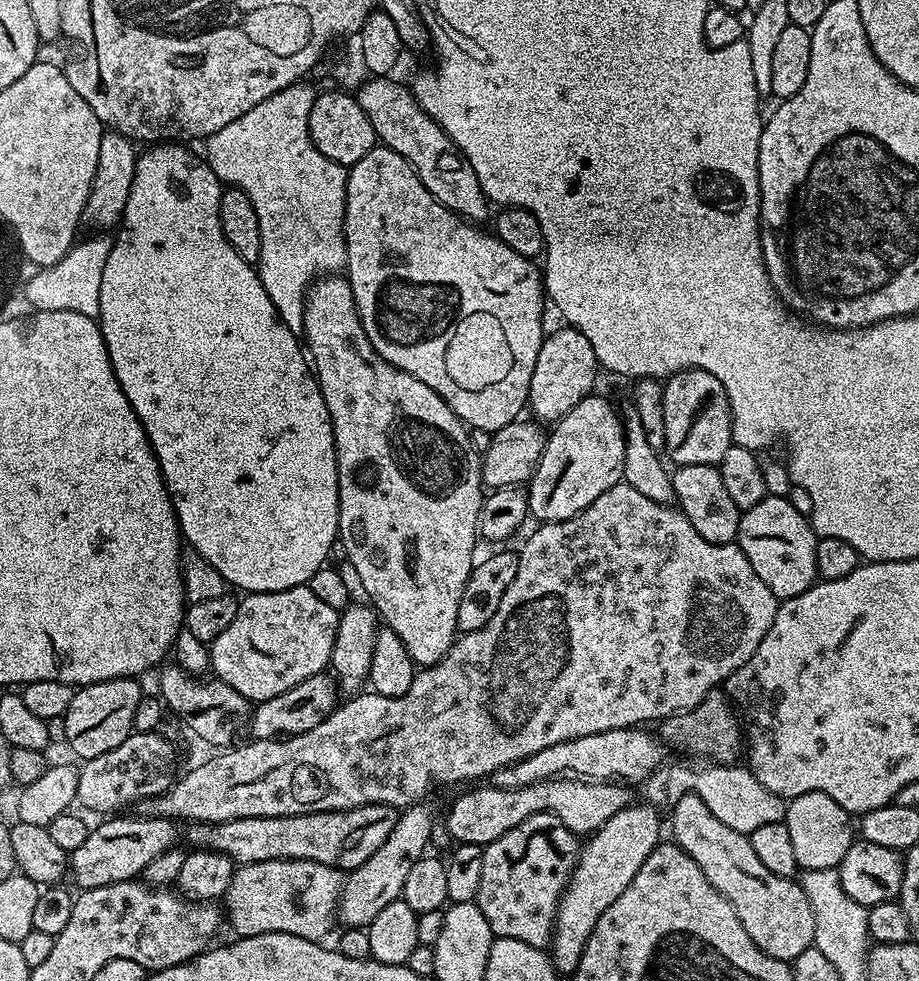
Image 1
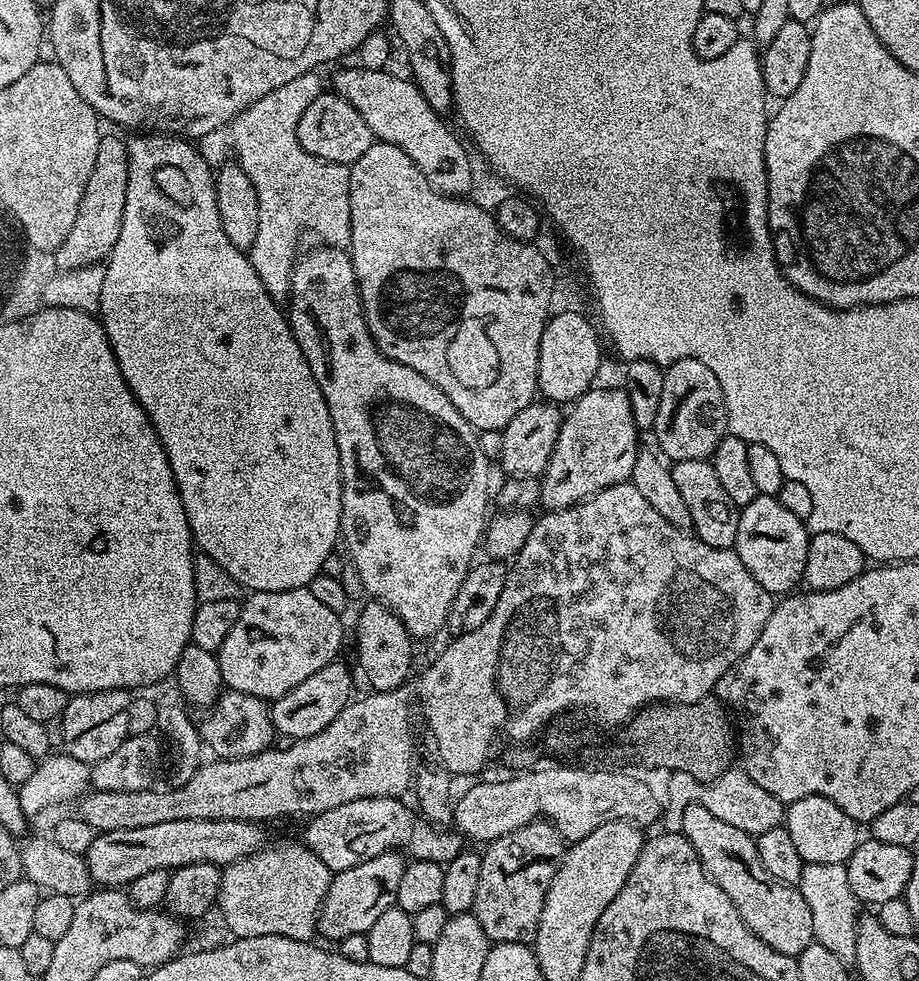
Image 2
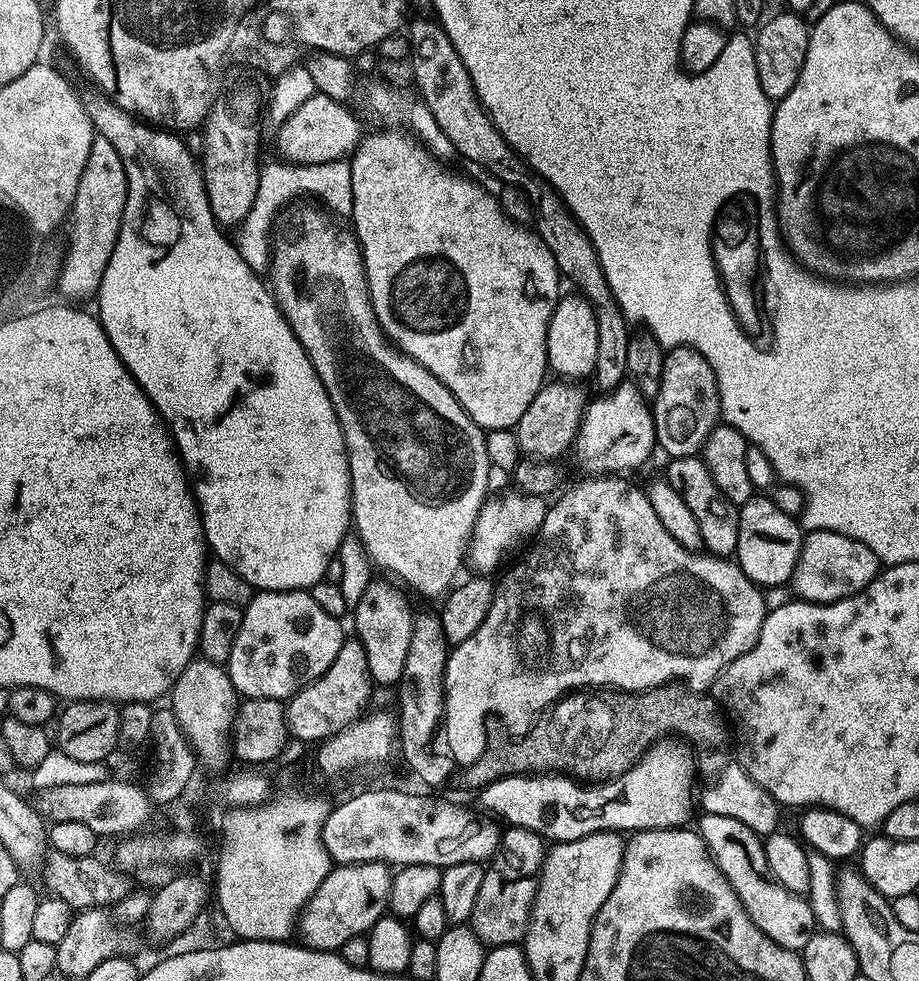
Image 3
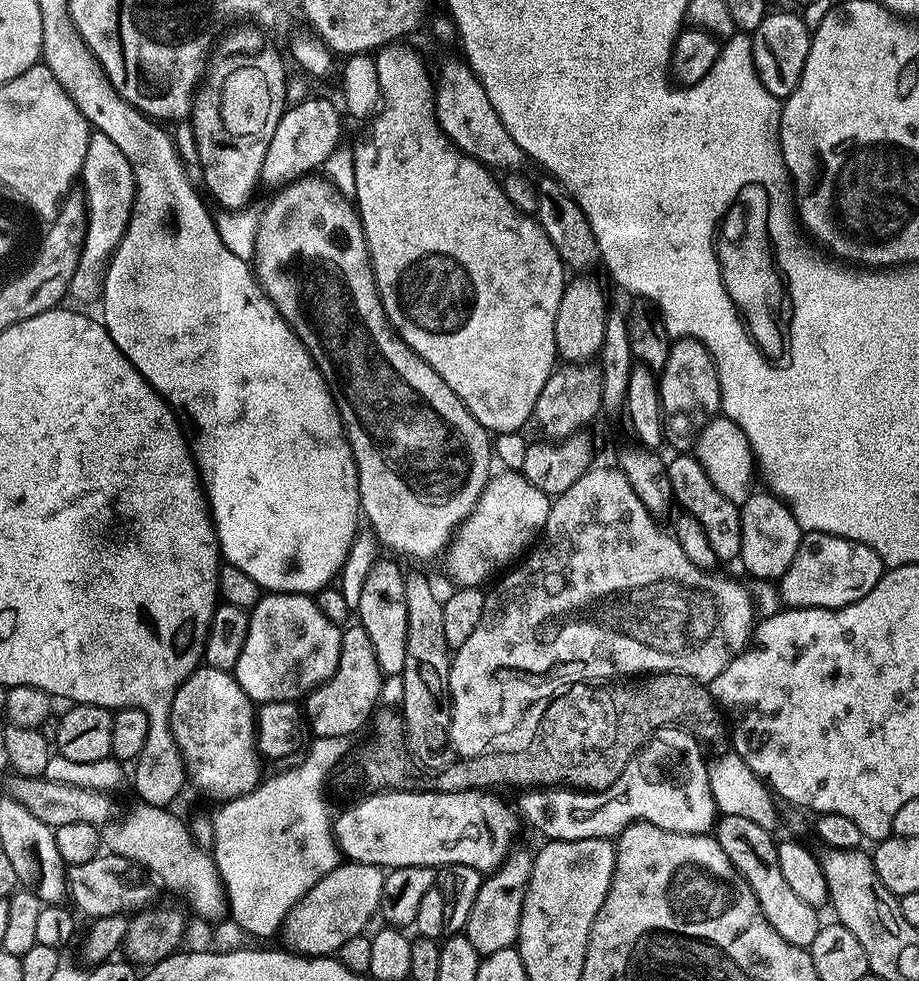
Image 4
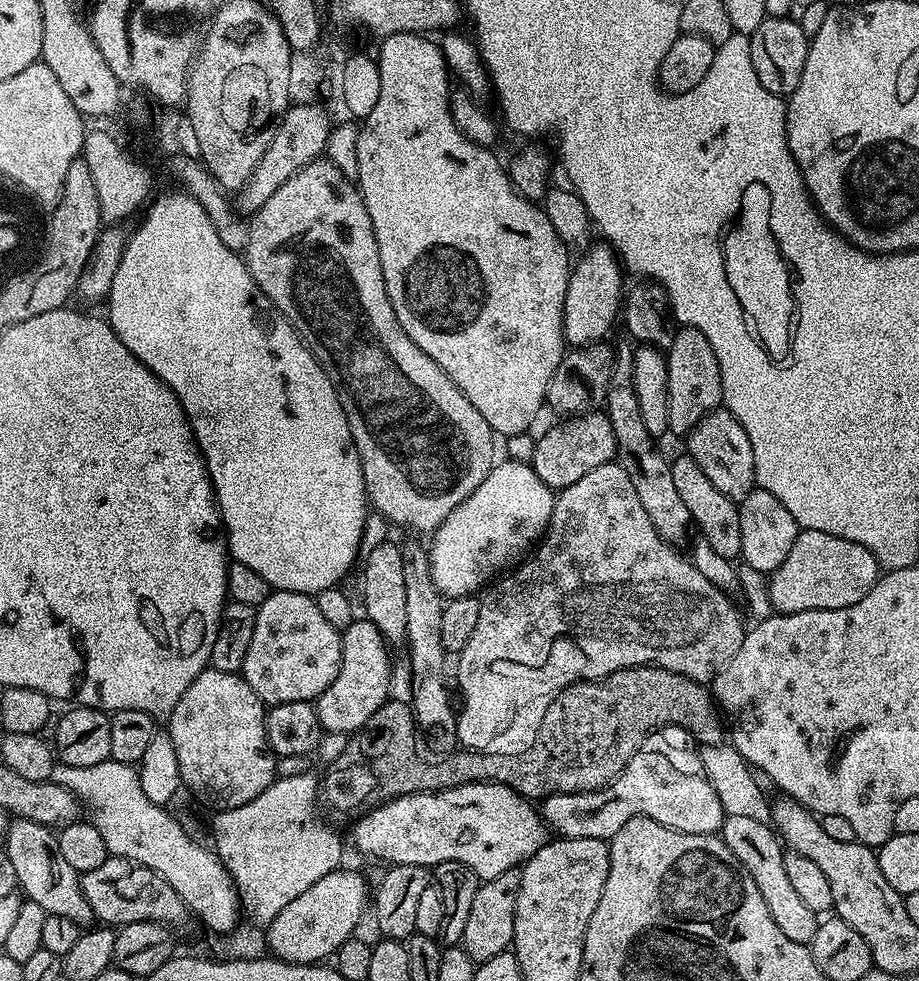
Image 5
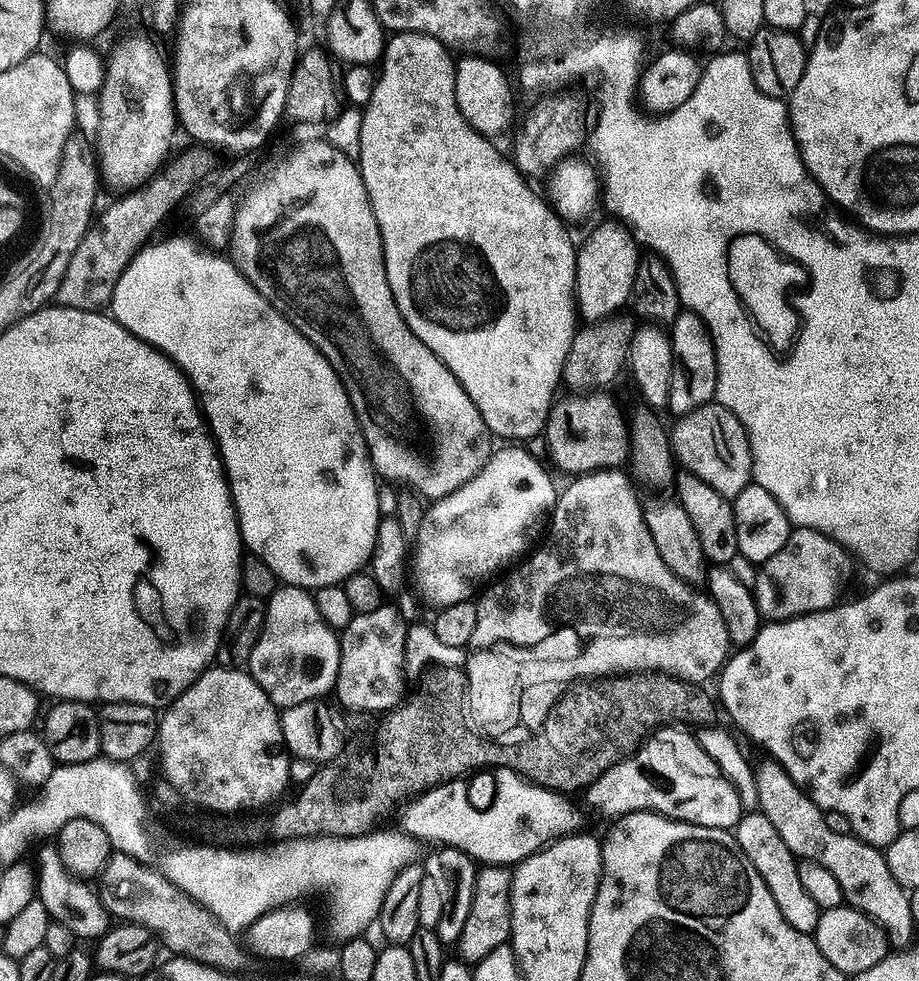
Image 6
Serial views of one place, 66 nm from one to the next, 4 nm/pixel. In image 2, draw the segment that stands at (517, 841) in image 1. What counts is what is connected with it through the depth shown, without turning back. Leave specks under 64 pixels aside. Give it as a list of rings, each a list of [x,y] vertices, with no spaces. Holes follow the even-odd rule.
[[[537,818],[526,826],[516,828],[510,834],[491,841],[485,848],[488,849],[483,849],[482,852],[482,870],[478,877],[478,890],[474,894],[471,913],[478,918],[478,923],[482,926],[482,930],[486,930],[492,944],[514,942],[531,945],[536,939],[538,918],[542,918],[546,890],[550,890],[550,882],[554,882],[554,874],[564,859],[566,841],[554,825],[543,818]]]

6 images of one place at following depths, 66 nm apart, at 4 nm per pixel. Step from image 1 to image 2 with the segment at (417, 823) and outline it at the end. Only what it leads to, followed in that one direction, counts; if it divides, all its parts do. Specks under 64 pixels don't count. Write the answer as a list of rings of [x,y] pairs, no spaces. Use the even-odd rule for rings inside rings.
[[[389,850],[358,866],[350,866],[350,870],[335,873],[320,907],[319,935],[339,942],[342,938],[350,938],[350,934],[366,934],[370,926],[378,922],[378,917],[395,905],[405,863],[405,857],[399,851]]]

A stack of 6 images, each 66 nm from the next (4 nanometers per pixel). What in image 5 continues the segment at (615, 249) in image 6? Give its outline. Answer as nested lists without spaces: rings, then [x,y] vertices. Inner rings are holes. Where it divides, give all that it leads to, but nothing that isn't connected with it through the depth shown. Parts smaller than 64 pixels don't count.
[[[607,243],[604,244],[597,248],[589,247],[584,253],[589,252],[577,264],[575,261],[568,274],[562,326],[565,341],[572,346],[603,341],[604,335],[611,330],[615,320],[617,323],[622,312],[622,297],[626,292],[625,273],[616,253]]]

